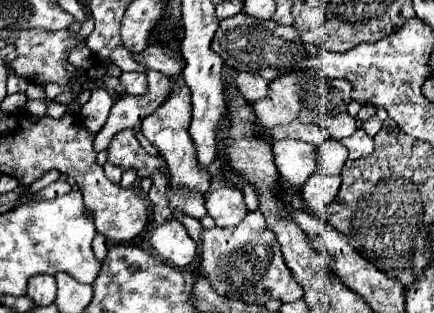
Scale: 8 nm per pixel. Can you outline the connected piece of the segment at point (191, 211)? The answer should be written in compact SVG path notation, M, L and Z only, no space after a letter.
M168 183L168 201L170 201L170 209L180 209L182 213L200 219L206 215L206 207L204 207L204 197L200 193L172 193L172 185Z

